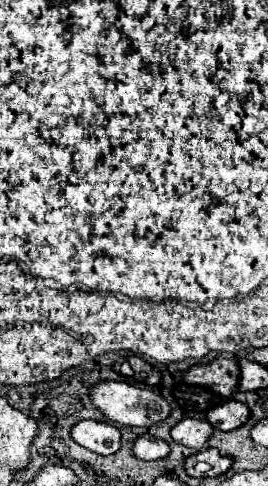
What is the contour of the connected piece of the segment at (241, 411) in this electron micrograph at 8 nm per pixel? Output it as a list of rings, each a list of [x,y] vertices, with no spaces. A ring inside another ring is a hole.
[[[229,399],[229,401],[225,401],[225,403],[221,403],[221,405],[213,407],[213,409],[209,409],[207,421],[215,429],[219,429],[219,431],[231,431],[231,429],[237,429],[239,425],[247,423],[249,415],[251,413],[249,413],[247,405]]]

